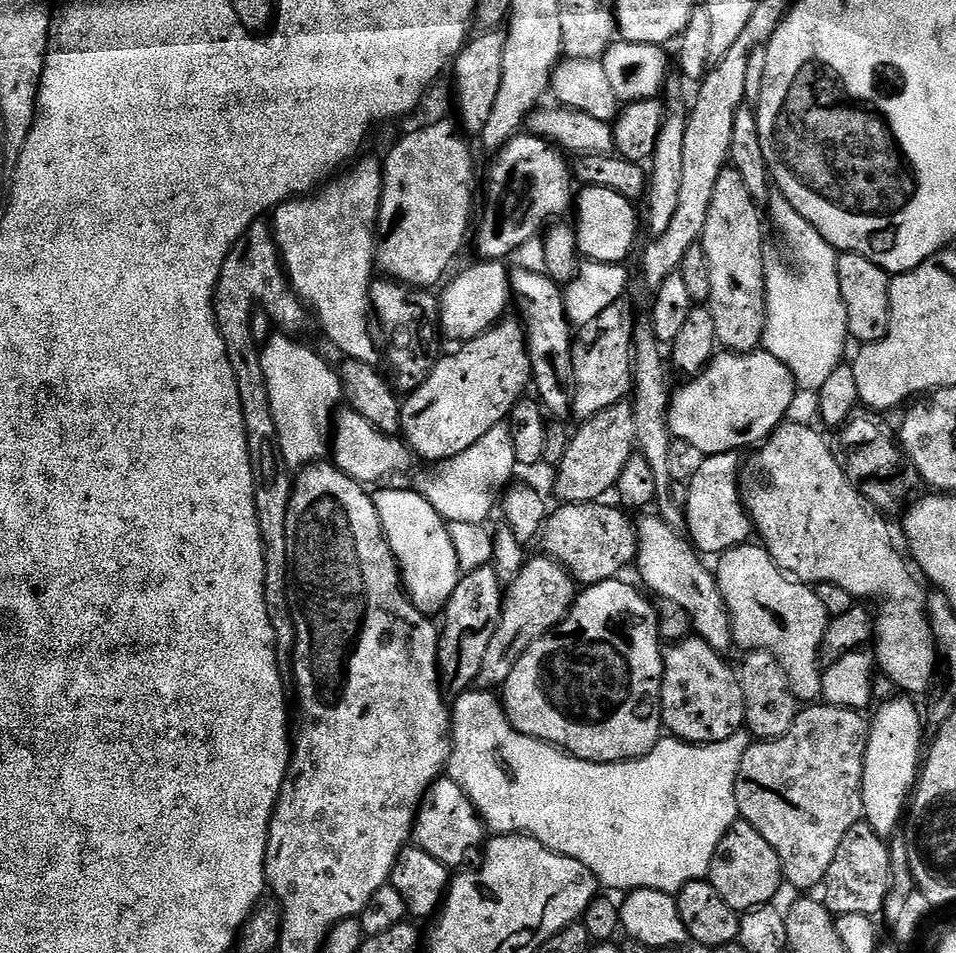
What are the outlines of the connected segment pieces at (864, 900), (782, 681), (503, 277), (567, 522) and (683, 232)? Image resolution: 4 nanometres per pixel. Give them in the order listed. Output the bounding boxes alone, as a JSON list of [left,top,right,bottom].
[[822,822,894,917],[738,650,798,741],[439,259,514,342],[542,502,638,585],[644,6,782,290]]

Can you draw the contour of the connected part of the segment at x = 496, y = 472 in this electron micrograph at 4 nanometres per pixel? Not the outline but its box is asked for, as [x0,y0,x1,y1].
[412,423,518,525]

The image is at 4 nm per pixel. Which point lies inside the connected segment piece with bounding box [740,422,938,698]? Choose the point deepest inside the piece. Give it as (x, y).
(811, 518)

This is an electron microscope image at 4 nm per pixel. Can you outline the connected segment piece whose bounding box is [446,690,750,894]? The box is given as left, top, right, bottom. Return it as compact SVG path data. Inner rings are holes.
M469 690L461 696L455 697L450 708L452 718L452 756L448 760L447 775L474 802L480 819L484 821L485 829L492 834L523 834L533 836L542 846L562 854L566 858L574 858L586 866L597 878L601 885L608 888L624 888L623 890L635 890L637 888L649 888L669 894L679 893L691 880L703 880L708 875L714 854L722 842L725 834L737 823L736 810L736 775L738 766L742 762L742 754L746 754L750 743L747 731L741 730L726 738L722 742L713 744L687 744L684 740L675 738L662 738L654 746L652 752L640 756L636 760L623 760L617 764L595 764L589 760L579 760L577 756L570 756L554 744L547 744L545 740L530 738L518 730L510 722L508 715L504 713L501 697L492 690Z

